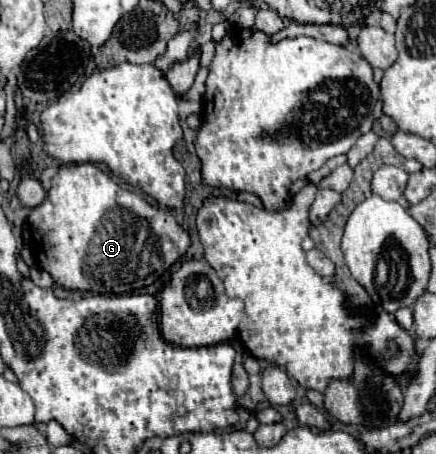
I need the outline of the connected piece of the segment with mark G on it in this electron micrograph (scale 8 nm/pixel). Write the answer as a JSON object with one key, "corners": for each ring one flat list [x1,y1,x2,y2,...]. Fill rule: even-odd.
{"corners":[[95,163,64,165,52,177,48,197,28,215,28,225,38,243,40,265,58,287,94,291,100,295,124,295,152,285,190,249,188,233,176,223,168,209,154,207,142,195,120,187]]}

